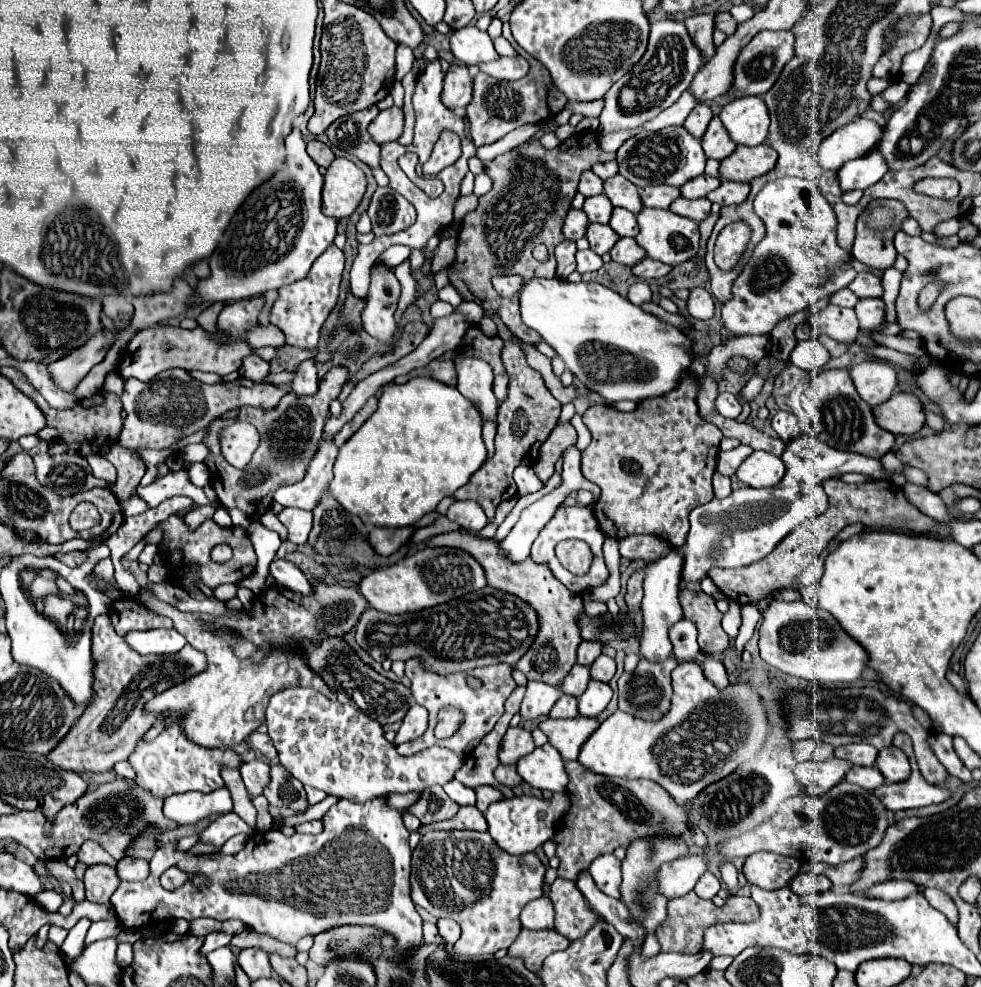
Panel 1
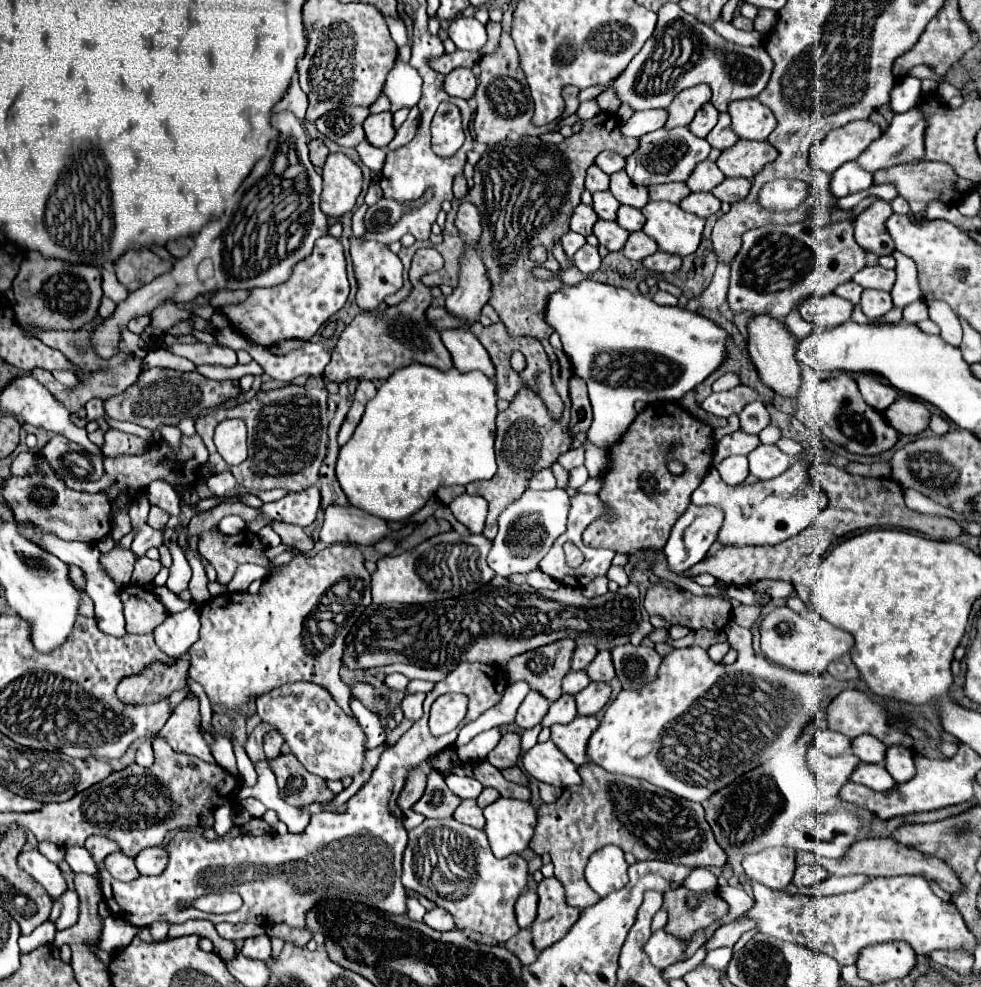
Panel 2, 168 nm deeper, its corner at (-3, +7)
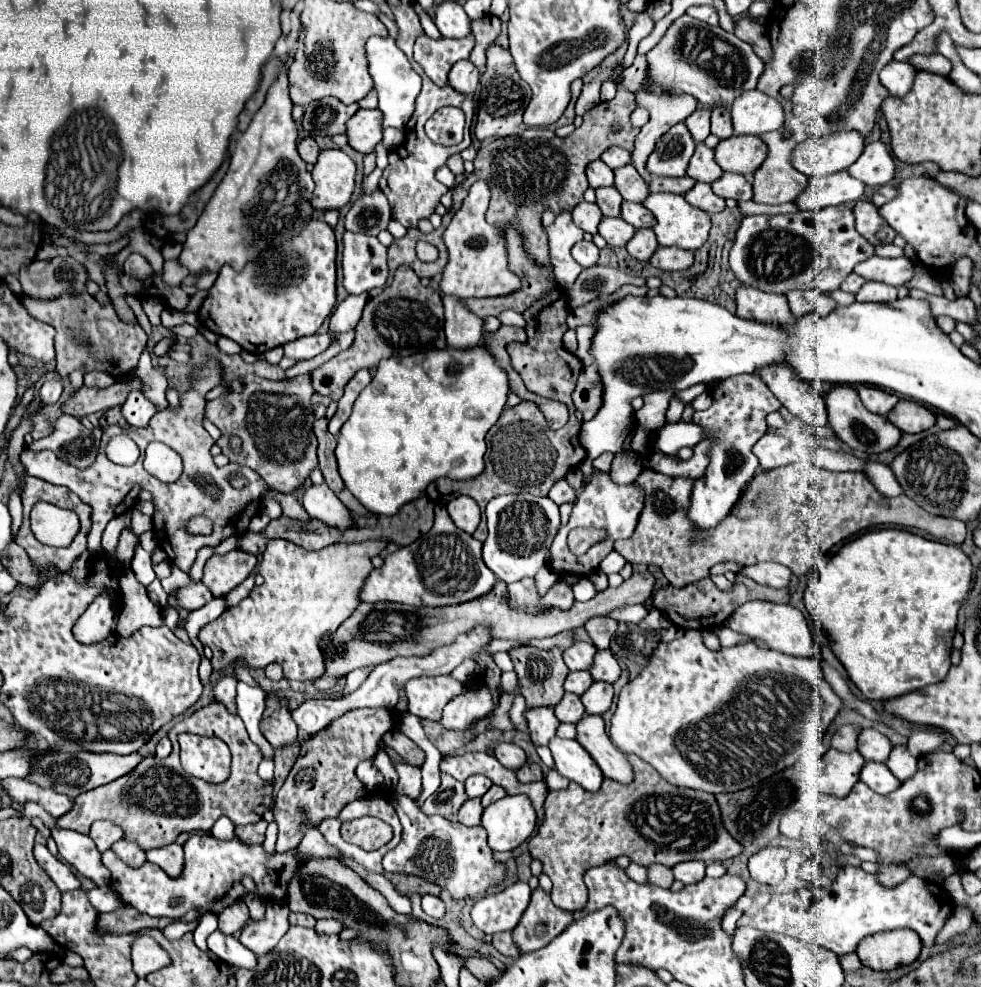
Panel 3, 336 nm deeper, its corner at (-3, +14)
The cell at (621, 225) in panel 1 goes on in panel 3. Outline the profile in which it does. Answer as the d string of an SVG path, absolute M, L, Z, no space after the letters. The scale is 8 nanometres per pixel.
M623 202L621 218L635 228L651 228L655 224L653 214L643 204L635 204L635 202Z

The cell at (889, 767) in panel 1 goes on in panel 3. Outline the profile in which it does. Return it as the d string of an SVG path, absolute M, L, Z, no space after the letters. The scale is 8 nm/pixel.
M893 746L889 760L885 762L887 768L891 768L891 772L903 782L907 778L911 778L917 772L917 758L911 756L911 752L907 750L907 746Z

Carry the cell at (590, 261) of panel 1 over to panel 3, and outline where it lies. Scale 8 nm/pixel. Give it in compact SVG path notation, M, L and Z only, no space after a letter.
M581 240L581 242L577 242L577 244L571 248L571 254L573 254L573 258L575 258L583 268L589 268L589 266L595 266L595 264L597 264L599 248L597 248L593 242Z

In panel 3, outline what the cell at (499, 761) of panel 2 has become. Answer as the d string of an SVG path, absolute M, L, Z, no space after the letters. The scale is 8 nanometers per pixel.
M501 742L495 746L495 758L509 770L517 770L527 762L525 752L517 744L509 744L509 742Z

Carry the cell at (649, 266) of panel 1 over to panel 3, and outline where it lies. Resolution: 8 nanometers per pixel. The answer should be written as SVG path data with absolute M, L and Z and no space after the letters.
M659 246L651 256L651 266L661 270L685 270L693 262L693 252L681 248L663 248Z

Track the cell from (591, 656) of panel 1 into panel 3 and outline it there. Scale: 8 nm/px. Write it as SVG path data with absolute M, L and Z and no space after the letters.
M575 642L571 648L563 652L563 658L569 670L589 670L595 652L597 648L591 642Z

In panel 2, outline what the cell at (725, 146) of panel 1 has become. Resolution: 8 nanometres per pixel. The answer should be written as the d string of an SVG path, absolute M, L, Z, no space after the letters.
M719 113L719 123L713 127L713 131L707 135L707 143L715 149L727 149L737 143L737 135L731 129L731 117L729 113Z

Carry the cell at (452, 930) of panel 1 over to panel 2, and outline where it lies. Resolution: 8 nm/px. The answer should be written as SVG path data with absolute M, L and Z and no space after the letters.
M433 907L431 911L427 911L425 917L423 917L423 921L431 929L437 929L437 931L451 931L451 929L455 929L451 913L447 909L443 909L443 907Z

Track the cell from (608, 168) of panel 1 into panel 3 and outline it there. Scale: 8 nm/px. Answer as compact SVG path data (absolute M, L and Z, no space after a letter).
M611 146L607 148L603 154L601 154L601 160L609 166L609 168L619 168L619 166L625 166L631 162L631 154L619 146Z

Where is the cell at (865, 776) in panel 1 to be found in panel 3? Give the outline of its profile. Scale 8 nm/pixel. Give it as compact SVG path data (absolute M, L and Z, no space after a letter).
M865 762L863 770L861 770L861 780L877 794L889 794L901 784L891 774L891 770L881 762Z

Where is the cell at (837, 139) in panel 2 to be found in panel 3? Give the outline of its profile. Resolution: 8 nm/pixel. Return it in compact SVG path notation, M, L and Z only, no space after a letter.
M857 130L807 138L793 150L793 166L809 178L827 176L849 168L861 156L865 142L865 136Z

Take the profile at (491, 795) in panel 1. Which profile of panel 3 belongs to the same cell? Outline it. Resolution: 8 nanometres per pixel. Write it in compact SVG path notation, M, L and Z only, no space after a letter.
M493 784L493 786L483 794L481 800L483 800L483 806L489 806L491 802L495 802L495 800L499 800L499 798L503 798L503 796L505 796L505 790L503 790L501 786L495 786L495 784Z

